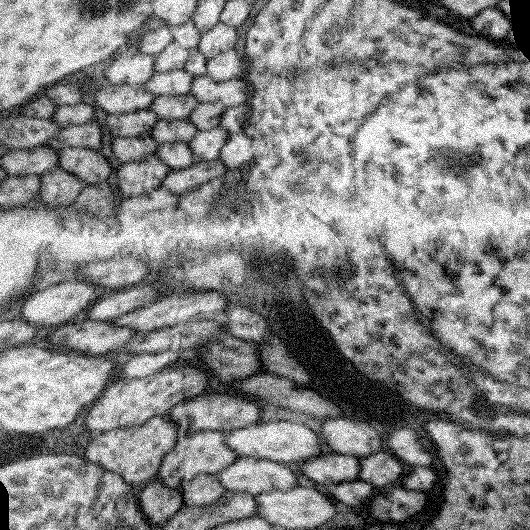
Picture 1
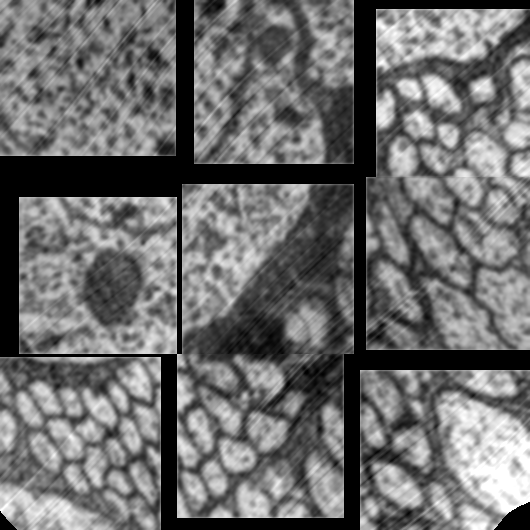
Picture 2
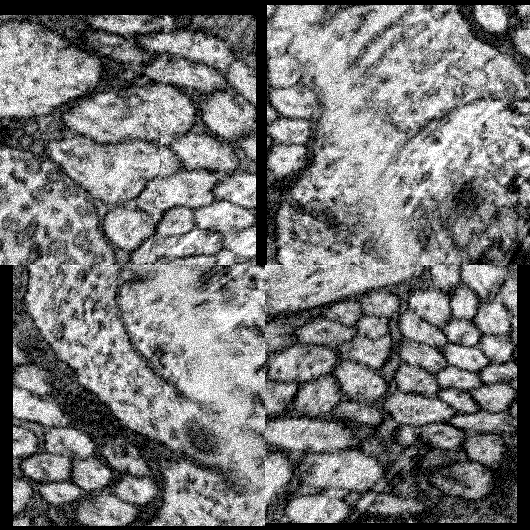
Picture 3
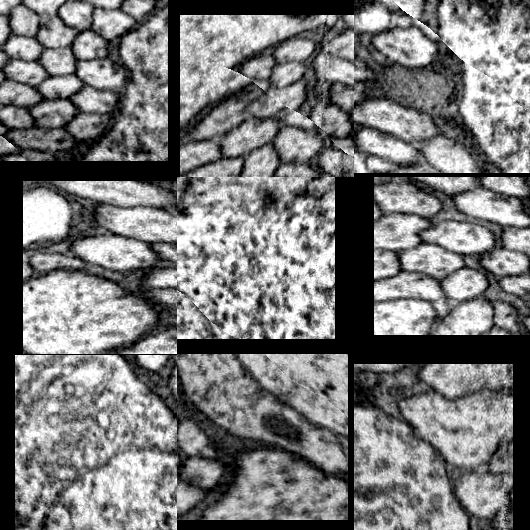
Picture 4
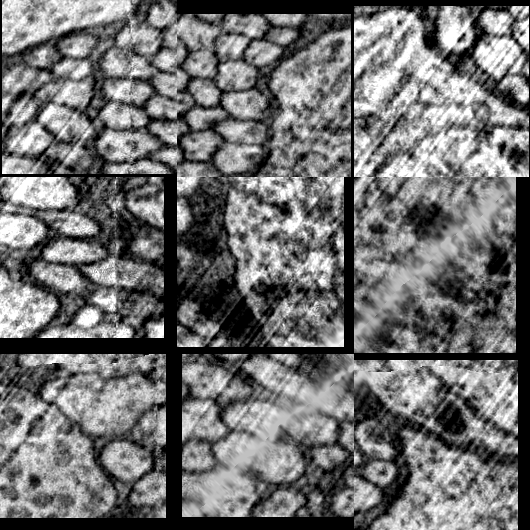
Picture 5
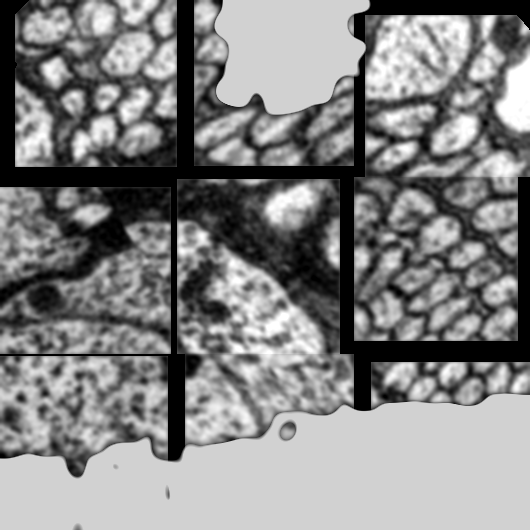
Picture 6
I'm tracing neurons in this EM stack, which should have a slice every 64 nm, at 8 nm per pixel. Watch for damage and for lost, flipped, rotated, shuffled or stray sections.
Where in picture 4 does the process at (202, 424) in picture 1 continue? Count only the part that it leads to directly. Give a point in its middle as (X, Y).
(396, 198)

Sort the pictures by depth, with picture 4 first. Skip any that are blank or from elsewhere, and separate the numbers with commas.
4, 3, 5, 1, 6, 2

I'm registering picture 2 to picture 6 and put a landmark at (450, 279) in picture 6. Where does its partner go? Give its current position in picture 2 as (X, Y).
(188, 453)

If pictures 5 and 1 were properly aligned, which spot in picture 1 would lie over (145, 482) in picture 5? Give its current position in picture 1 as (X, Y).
(179, 515)

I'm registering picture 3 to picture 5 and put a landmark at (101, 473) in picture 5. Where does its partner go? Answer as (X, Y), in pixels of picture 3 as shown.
(100, 243)

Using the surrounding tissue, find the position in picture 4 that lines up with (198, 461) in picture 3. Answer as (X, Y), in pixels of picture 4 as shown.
(268, 442)

